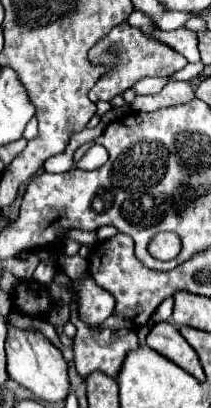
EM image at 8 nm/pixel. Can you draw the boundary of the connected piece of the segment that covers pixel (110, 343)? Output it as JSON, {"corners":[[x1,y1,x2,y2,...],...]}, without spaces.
{"corners":[[76,299,72,300,69,304,71,310,70,321,78,329,76,337,74,337,74,363,76,363,76,369,82,377,88,377,90,373,94,371,102,371,110,377,116,377,120,373,120,367,126,359,126,355,134,349,138,349,138,335,136,331,132,329,120,329,120,331,110,331,110,329,104,329,104,331,98,331,94,327,88,327,86,323,80,321,78,315,78,302]]}

